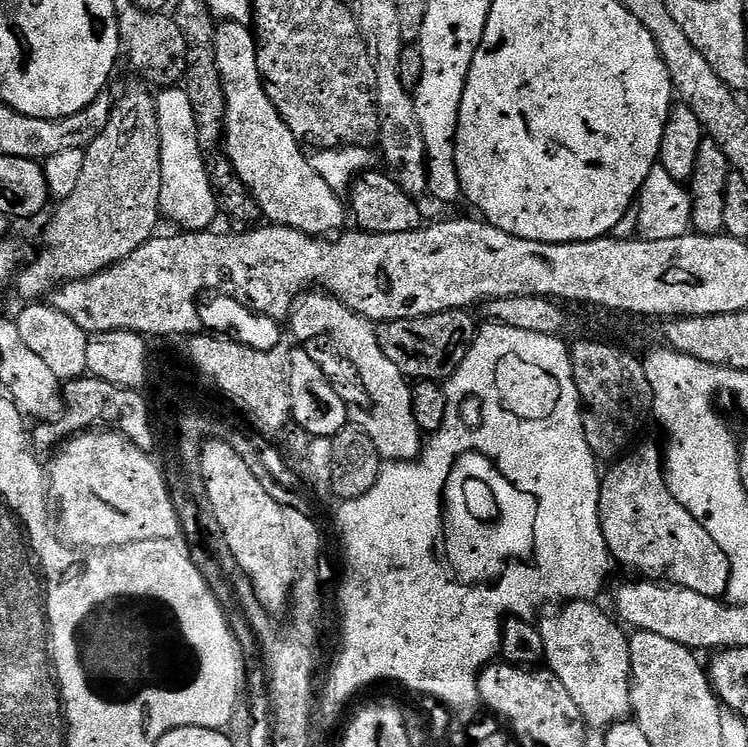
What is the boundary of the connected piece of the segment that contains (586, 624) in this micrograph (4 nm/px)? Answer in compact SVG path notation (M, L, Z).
M573 600L559 610L549 611L549 616L541 615L538 627L547 667L570 690L585 725L607 730L632 712L632 663L629 633L624 633L625 629L598 605L591 600Z

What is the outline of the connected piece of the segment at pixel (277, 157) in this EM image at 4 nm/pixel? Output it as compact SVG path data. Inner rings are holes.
M220 22L216 25L216 57L218 58L218 70L222 74L222 86L226 90L226 102L228 113L224 119L223 147L228 154L240 180L251 192L256 207L265 216L267 223L281 228L293 228L299 232L308 233L309 237L320 238L331 228L345 227L344 212L346 216L346 204L344 204L337 192L323 181L311 169L311 162L301 141L288 129L284 119L280 117L280 111L272 99L268 97L268 90L264 86L264 79L260 77L258 70L258 58L256 57L256 38L253 29L244 22Z

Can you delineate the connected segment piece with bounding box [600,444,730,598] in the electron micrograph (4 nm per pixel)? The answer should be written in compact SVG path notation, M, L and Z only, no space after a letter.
M644 444L641 448L635 448L636 447L633 447L627 454L619 457L619 459L609 467L613 468L610 469L609 472L605 471L603 473L600 482L600 525L602 526L604 543L607 551L610 553L611 559L613 556L618 563L625 564L628 568L641 568L641 570L644 571L641 573L651 574L657 581L677 584L683 588L694 590L703 596L723 597L728 591L728 583L730 582L730 562L728 561L728 555L721 550L718 546L718 542L714 542L714 538L710 538L710 534L706 534L706 530L694 519L694 517L676 501L674 494L670 494L668 483L664 477L664 457L661 449L659 447L656 449L652 444Z

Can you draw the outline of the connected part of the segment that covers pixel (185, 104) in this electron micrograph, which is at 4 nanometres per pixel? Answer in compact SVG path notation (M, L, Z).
M168 86L155 93L160 149L162 150L162 198L160 210L184 230L208 230L218 213L216 191L204 164L205 153L198 142L198 126L187 91L180 86Z

